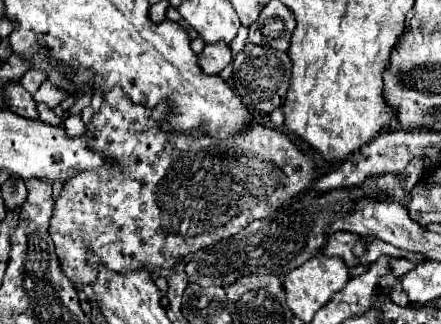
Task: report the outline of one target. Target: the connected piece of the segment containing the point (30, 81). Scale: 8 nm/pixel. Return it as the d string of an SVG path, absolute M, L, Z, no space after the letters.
M28 70L28 72L22 76L20 84L22 84L30 94L34 94L34 92L36 92L36 88L38 88L44 80L46 80L44 72L40 72L40 70Z

